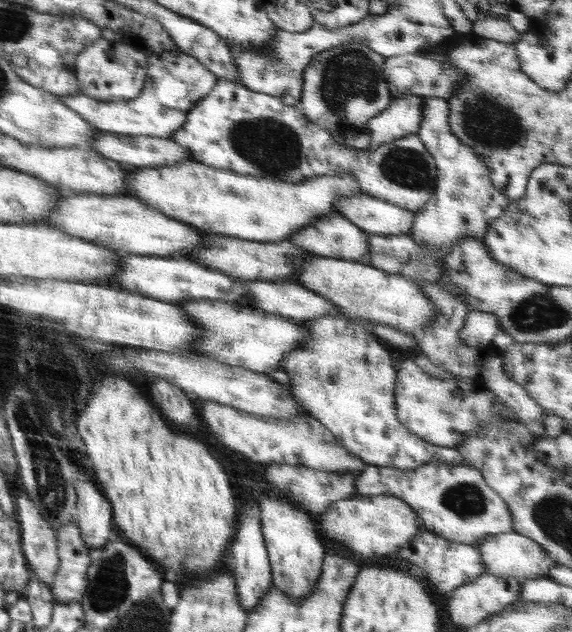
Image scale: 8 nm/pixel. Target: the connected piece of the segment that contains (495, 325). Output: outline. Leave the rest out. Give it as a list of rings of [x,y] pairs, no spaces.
[[[472,310],[466,315],[466,323],[460,331],[460,340],[472,348],[482,347],[485,350],[498,331],[501,329],[496,314]]]

